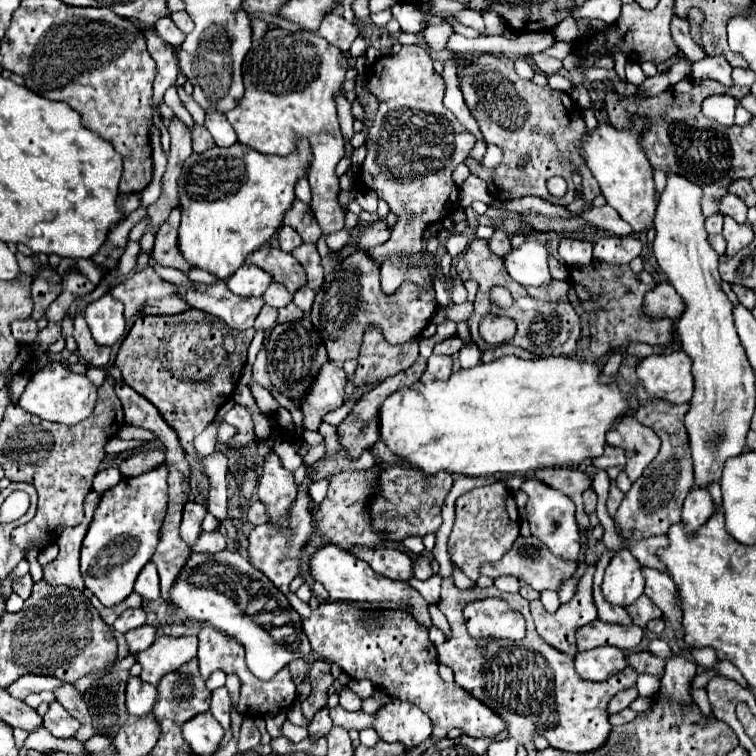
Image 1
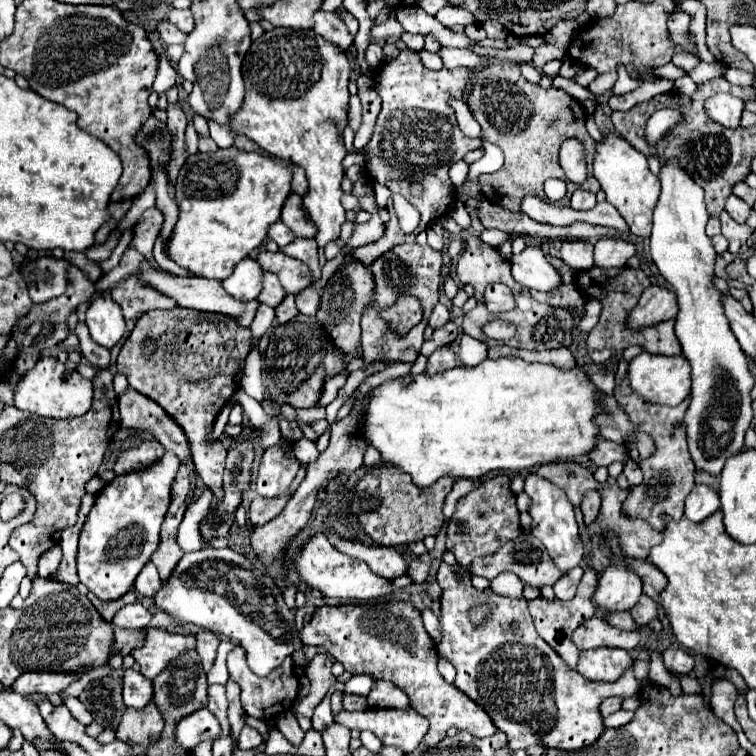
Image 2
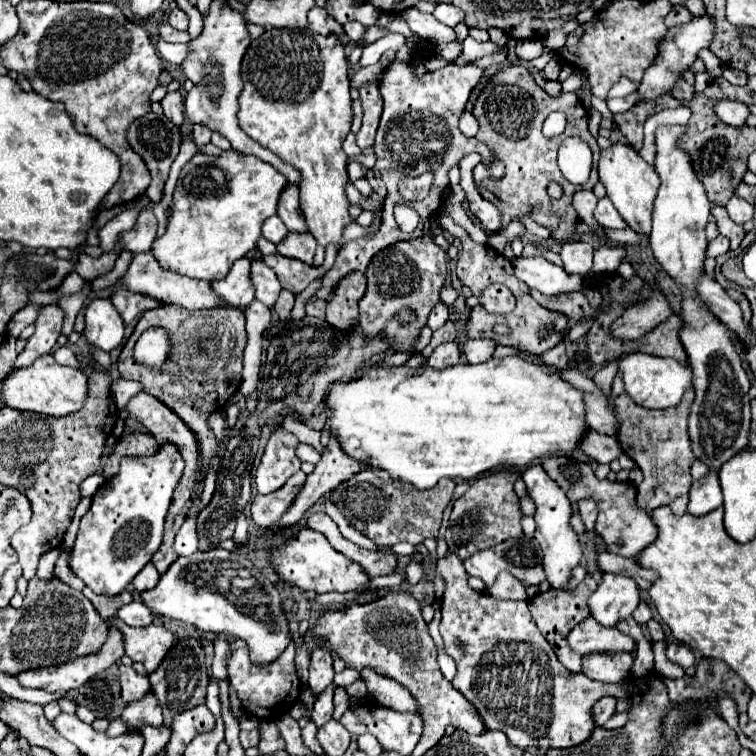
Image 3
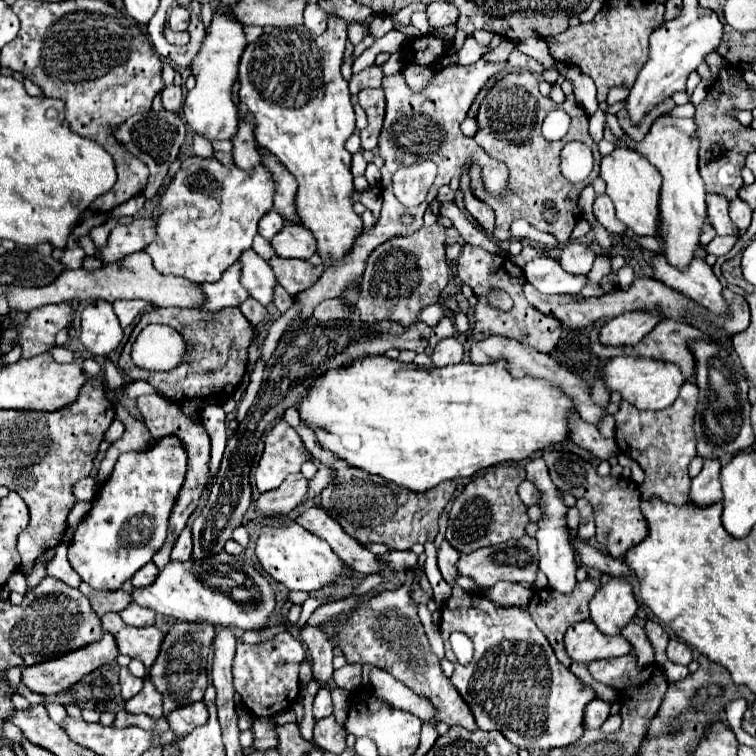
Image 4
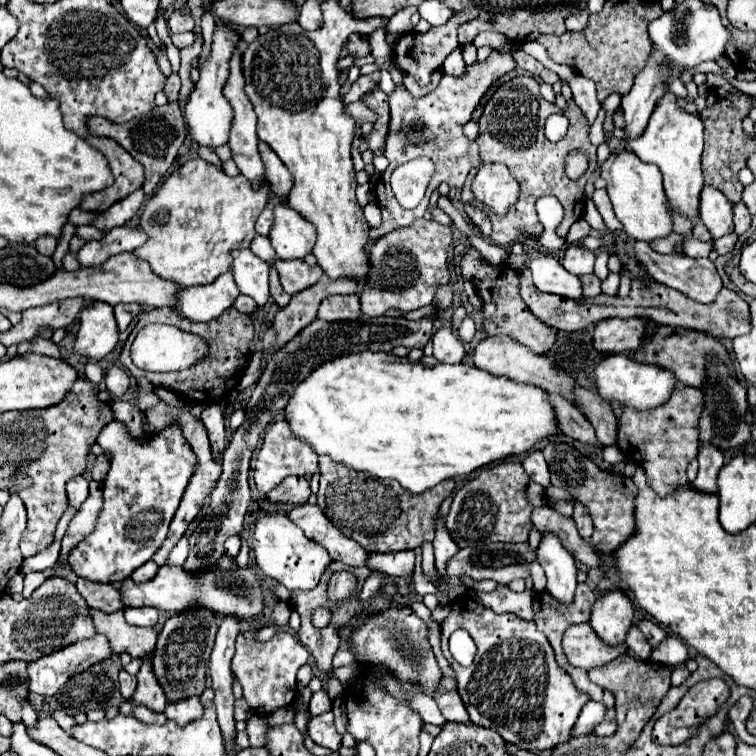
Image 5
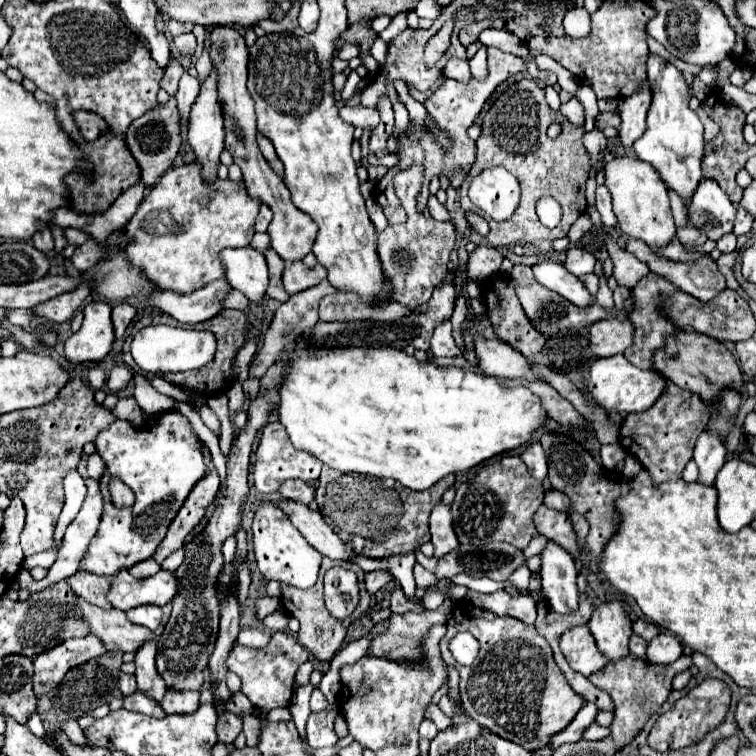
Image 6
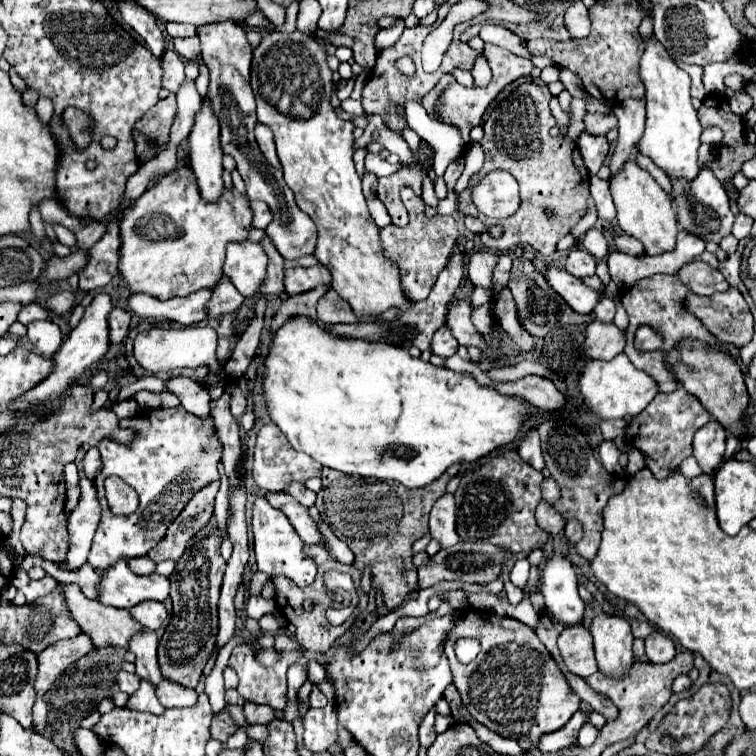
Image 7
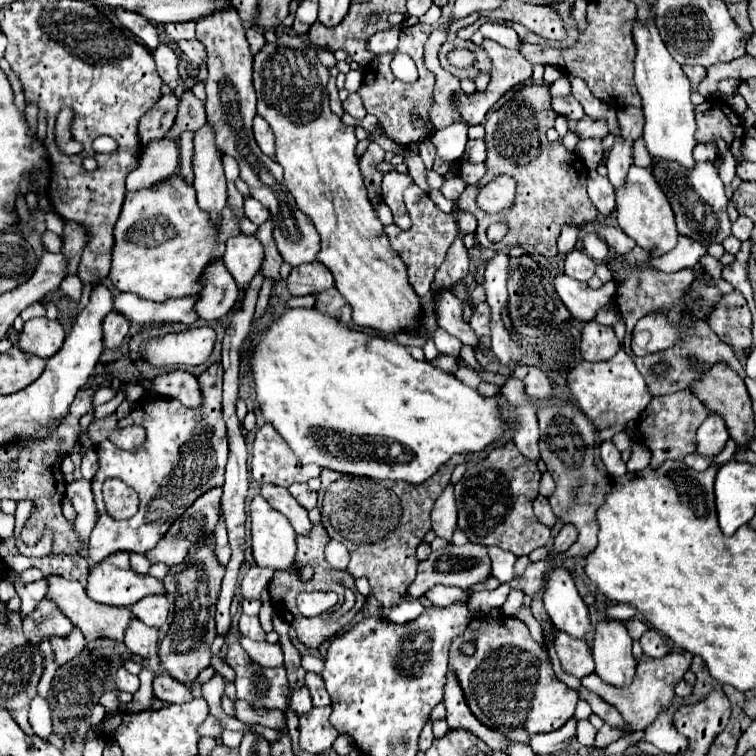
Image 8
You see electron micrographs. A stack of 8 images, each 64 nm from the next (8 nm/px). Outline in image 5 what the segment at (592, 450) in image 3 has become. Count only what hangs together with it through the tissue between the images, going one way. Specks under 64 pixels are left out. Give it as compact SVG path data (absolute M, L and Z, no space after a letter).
M548 394L548 400L552 400L552 404L556 408L558 422L560 422L560 430L566 436L570 436L574 440L580 440L582 444L594 446L598 450L604 448L604 444L598 442L596 432L594 432L592 424L588 422L588 418L574 404L570 404L568 400L564 400L562 396L556 396L556 394Z

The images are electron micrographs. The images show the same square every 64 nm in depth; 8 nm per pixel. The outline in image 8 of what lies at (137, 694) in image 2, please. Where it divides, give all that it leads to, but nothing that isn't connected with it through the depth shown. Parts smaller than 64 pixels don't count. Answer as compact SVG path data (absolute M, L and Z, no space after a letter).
M120 668L118 674L116 674L116 686L118 686L118 690L134 694L140 686L140 680L138 680L136 674L130 674L126 668Z

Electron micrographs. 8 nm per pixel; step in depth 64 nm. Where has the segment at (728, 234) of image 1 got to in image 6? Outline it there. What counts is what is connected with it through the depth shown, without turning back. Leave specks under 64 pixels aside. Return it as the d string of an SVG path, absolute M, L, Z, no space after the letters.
M702 180L688 202L688 214L690 222L706 232L710 240L720 240L732 232L736 208L714 180Z

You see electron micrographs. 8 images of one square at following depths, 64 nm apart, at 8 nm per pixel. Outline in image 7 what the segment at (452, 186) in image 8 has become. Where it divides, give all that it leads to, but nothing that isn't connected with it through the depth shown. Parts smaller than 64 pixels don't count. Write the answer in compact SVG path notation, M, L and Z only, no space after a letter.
M478 142L471 143L464 152L464 171L458 184L456 184L456 192L460 194L462 190L468 187L468 183L473 174L480 171L484 163L484 152Z

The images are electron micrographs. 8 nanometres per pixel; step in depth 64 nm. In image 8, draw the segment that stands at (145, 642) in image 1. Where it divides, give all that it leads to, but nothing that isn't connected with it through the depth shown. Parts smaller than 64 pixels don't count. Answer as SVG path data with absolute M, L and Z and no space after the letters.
M74 628L72 634L66 636L66 638L54 638L54 640L50 640L52 654L54 654L54 662L58 666L64 666L72 658L80 656L80 652L86 648L86 644L88 642L86 642L84 634L78 628Z

